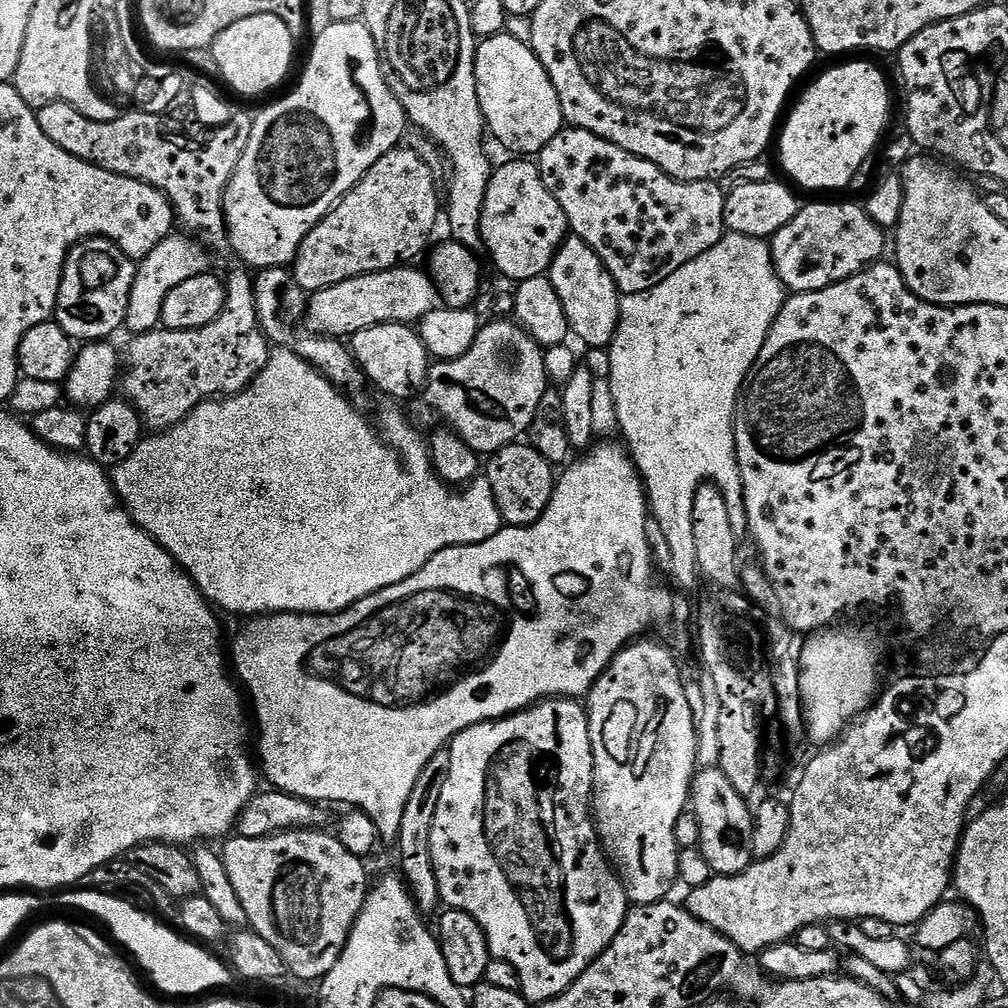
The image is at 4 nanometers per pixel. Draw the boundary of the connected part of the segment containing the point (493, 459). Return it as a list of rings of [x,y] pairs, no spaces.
[[[527,442],[507,444],[491,453],[486,460],[486,475],[498,502],[501,521],[513,528],[526,528],[542,518],[558,479],[553,464]]]

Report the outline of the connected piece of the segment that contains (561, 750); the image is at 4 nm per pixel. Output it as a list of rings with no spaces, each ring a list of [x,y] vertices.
[[[545,698],[522,712],[514,713],[513,716],[470,726],[452,739],[447,751],[450,754],[450,774],[446,774],[446,782],[442,782],[442,795],[438,797],[434,826],[430,826],[430,854],[434,862],[434,874],[438,878],[441,901],[449,909],[470,914],[470,918],[474,918],[474,922],[482,926],[482,934],[486,934],[492,958],[510,962],[510,966],[518,970],[520,995],[529,1005],[542,1006],[547,1000],[552,1000],[567,990],[607,950],[618,934],[622,922],[628,917],[630,907],[624,881],[614,871],[602,847],[602,841],[596,835],[591,810],[594,754],[585,705],[576,698]]]

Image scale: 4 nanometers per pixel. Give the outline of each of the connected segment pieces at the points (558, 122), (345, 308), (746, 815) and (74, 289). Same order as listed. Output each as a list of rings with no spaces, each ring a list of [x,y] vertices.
[[[501,34],[477,43],[476,85],[491,139],[493,136],[517,157],[535,157],[566,127],[562,102],[558,102],[558,90],[554,90],[548,71],[529,45],[512,36]]]
[[[397,266],[389,272],[371,272],[311,293],[304,309],[303,323],[309,332],[337,338],[351,338],[358,330],[379,324],[415,325],[438,307],[441,296],[429,273],[412,267],[416,266]]]
[[[700,768],[692,779],[690,810],[695,814],[700,831],[699,850],[710,862],[710,870],[718,876],[741,876],[754,863],[752,855],[753,809],[749,801],[734,790],[734,786],[718,768]]]
[[[94,236],[69,250],[56,295],[55,323],[76,342],[104,342],[125,327],[130,290],[136,277],[137,261],[131,260],[113,240]]]

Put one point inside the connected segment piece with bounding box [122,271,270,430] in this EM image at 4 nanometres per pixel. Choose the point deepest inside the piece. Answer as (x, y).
(165, 375)

